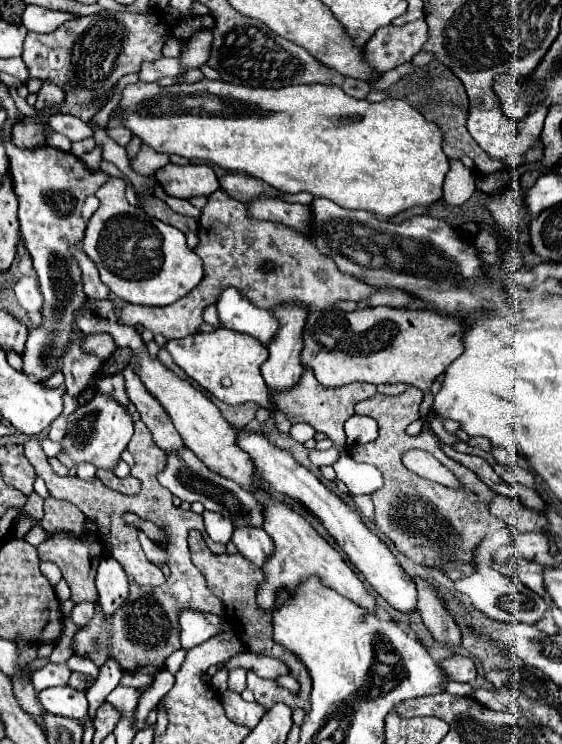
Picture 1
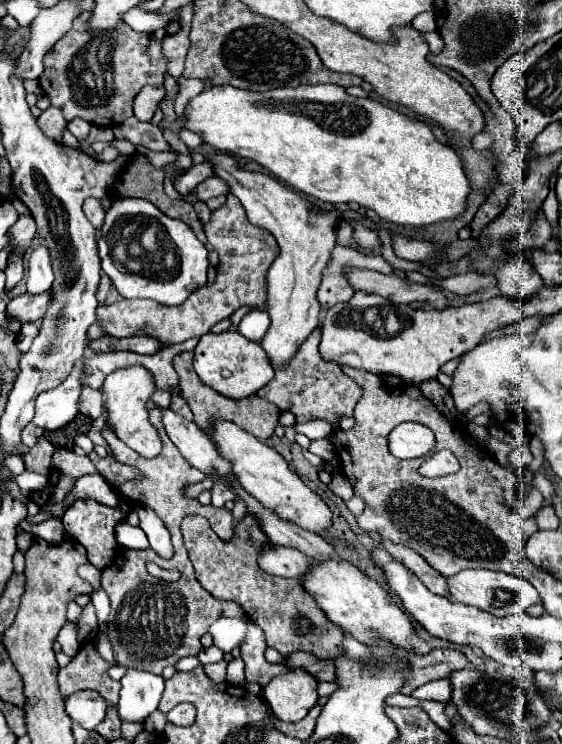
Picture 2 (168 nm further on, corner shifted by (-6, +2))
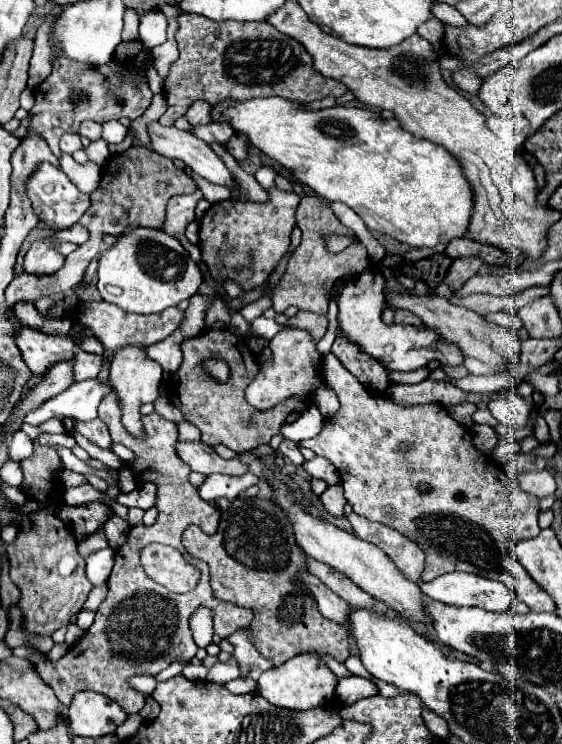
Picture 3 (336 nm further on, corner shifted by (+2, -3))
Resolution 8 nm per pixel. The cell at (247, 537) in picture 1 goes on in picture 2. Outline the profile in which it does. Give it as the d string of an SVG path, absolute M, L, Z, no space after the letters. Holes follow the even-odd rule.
M266 544L258 552L258 566L272 576L282 578L298 578L308 570L308 560L300 550L280 546L280 544Z

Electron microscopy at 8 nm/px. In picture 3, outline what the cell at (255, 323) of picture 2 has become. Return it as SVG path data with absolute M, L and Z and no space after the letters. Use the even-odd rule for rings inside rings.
M258 317L254 323L252 323L252 331L264 339L272 339L282 327L274 321L274 319L266 319L266 317Z

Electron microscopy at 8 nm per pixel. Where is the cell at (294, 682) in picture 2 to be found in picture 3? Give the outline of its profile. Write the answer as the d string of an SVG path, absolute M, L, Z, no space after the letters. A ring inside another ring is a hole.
M304 653L288 659L284 665L274 667L260 675L258 679L258 693L264 695L272 705L276 707L288 707L288 709L312 709L320 703L332 699L334 689L338 685L338 677L328 669L328 665L314 653Z

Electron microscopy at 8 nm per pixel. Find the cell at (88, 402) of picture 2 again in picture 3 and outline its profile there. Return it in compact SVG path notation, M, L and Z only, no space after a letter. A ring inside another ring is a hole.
M94 419L94 421L78 421L76 423L76 429L84 437L88 437L88 441L92 441L94 445L112 451L112 439L110 439L108 427L104 423L100 423L100 419Z

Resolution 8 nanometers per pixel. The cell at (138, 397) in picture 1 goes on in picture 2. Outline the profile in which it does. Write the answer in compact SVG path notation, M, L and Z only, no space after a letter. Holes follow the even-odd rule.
M160 408L160 410L168 438L176 444L176 448L194 468L202 470L204 474L230 472L228 462L224 462L220 454L216 454L216 446L212 446L210 438L194 422L186 420L184 416L180 416L170 408Z

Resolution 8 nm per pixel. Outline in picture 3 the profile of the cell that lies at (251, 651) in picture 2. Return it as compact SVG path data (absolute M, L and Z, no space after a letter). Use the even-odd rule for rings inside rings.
M240 631L240 633L234 633L232 637L228 637L230 643L234 645L234 655L236 659L240 661L240 669L242 669L242 677L250 677L250 679L258 679L264 671L272 669L274 665L264 659L254 647L252 647L252 641L248 639L248 633L246 631Z

